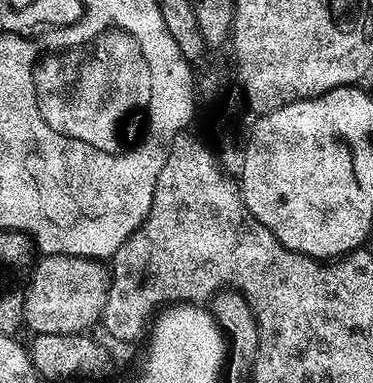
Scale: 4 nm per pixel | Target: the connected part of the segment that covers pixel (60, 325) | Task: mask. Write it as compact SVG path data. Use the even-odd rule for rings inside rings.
M44 255L43 258L33 266L32 277L28 281L28 290L24 293L24 321L23 326L29 327L29 332L45 335L75 335L80 331L92 327L101 322L106 297L108 296L108 284L110 282L110 271L99 259L84 259L81 255Z

